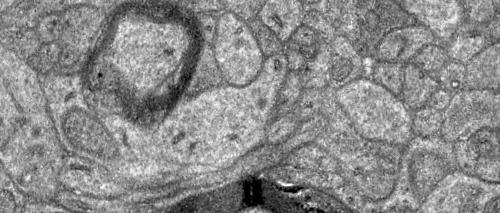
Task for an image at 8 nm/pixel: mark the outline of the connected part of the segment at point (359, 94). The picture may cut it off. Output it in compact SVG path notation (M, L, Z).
M367 63L367 74L349 82L348 84L342 86L341 88L337 89L335 91L335 98L338 102L338 104L340 105L340 107L342 108L342 110L346 113L346 115L349 117L349 119L351 120L355 130L365 139L368 140L377 140L377 141L382 141L382 142L386 142L389 144L393 144L399 147L405 147L410 140L413 138L414 131L413 131L413 112L406 106L406 104L404 103L404 101L401 99L401 97L397 97L394 94L392 94L388 89L386 89L384 86L382 86L381 84L377 83L376 81L374 81L368 74L368 63Z

